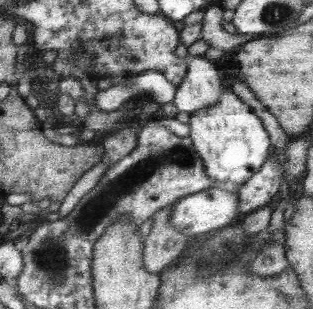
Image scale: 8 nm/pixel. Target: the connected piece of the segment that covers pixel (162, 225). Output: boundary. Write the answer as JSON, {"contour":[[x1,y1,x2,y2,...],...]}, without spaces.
{"contour":[[174,202,153,215,152,228,143,240,142,262,150,274,158,275,164,266,174,262,176,256,184,250,187,236,174,230,169,222,173,206]]}

